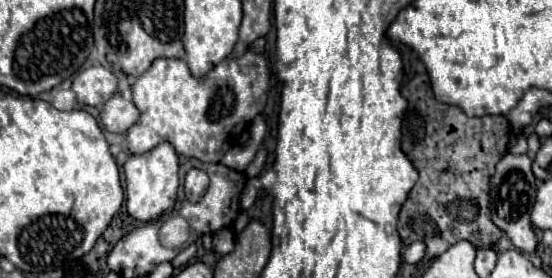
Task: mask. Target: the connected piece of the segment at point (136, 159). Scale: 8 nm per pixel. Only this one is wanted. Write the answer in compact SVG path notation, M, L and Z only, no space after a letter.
M161 143L147 153L131 155L129 161L123 165L123 171L125 171L129 217L149 223L149 221L157 221L165 211L173 209L177 199L177 187L179 187L179 163L171 143Z

